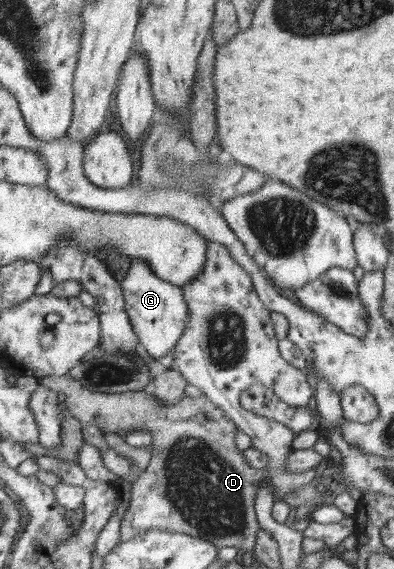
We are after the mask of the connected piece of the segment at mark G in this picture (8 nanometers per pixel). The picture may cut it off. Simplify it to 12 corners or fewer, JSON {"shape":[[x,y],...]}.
{"shape":[[131,259],[121,282],[144,349],[173,353],[190,323],[182,286]]}

